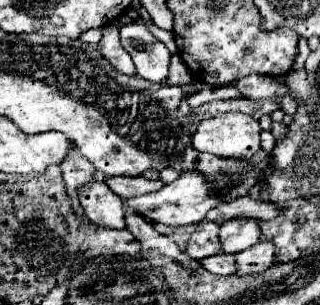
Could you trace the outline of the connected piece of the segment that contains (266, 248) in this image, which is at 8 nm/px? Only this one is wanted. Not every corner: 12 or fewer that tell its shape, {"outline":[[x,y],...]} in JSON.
{"outline":[[258,241],[236,253],[236,275],[262,273],[272,265],[274,245]]}

